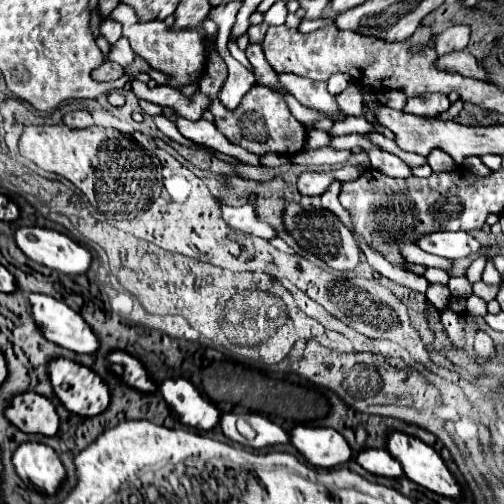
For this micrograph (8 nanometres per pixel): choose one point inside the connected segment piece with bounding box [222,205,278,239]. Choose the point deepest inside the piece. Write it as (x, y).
(244, 219)

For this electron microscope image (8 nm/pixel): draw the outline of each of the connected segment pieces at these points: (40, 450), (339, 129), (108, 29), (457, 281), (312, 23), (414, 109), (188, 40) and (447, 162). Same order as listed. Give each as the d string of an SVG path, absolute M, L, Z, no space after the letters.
M24 443L14 453L14 467L20 479L46 495L56 495L62 481L66 479L66 469L52 447L42 443Z
M349 116L344 121L335 122L331 134L341 136L350 133L366 133L372 131L372 124L362 117Z
M104 19L100 23L100 35L108 41L108 43L116 43L122 37L122 29L120 23L116 23L114 19Z
M465 275L451 277L448 283L451 295L468 298L472 294L472 285Z
M302 19L300 25L298 25L298 31L300 33L310 33L310 31L316 31L324 25L332 25L332 21L320 21L320 19Z
M428 93L424 97L408 99L402 111L422 115L422 117L432 117L432 115L440 115L440 113L448 111L448 107L450 107L448 97L444 97L442 93Z
M122 5L122 9L114 9L112 17L122 23L124 27L124 37L130 41L130 47L136 55L140 55L152 69L164 73L170 77L170 87L182 89L186 85L198 83L202 77L202 71L208 61L208 49L206 49L206 37L196 31L196 29L170 29L164 25L164 21L150 21L150 23L140 23L136 13L128 9L128 5Z
M436 149L436 153L428 155L428 165L432 167L432 171L448 171L448 169L456 167L452 157L448 157L446 153L440 153L440 149Z

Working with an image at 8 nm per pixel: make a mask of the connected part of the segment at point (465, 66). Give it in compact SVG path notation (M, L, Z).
M468 51L448 53L448 55L440 57L440 69L452 71L452 73L460 73L462 77L472 77L472 79L488 81L486 69L484 69L484 67L478 63L478 59L476 59L472 53L468 53Z

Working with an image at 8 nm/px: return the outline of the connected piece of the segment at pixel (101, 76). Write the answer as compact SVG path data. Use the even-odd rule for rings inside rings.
M108 59L104 65L100 65L98 69L92 71L94 81L114 81L114 79L120 79L122 75L124 75L124 69L118 63L112 63Z

